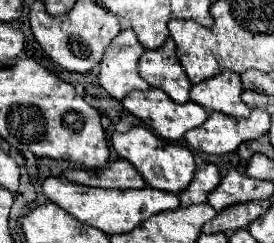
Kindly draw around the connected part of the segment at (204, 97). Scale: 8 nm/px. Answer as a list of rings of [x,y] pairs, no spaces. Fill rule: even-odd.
[[[221,72],[217,78],[209,82],[199,82],[191,86],[191,100],[205,106],[209,112],[223,112],[229,116],[243,116],[251,114],[251,108],[241,102],[241,80],[237,74]]]

